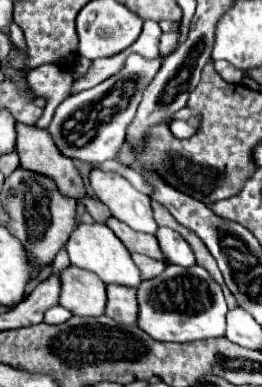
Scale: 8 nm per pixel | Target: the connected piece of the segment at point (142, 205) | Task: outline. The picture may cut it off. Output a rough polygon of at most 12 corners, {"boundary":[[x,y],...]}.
{"boundary":[[91,170],[89,184],[109,212],[155,234],[151,198],[115,172]]}

